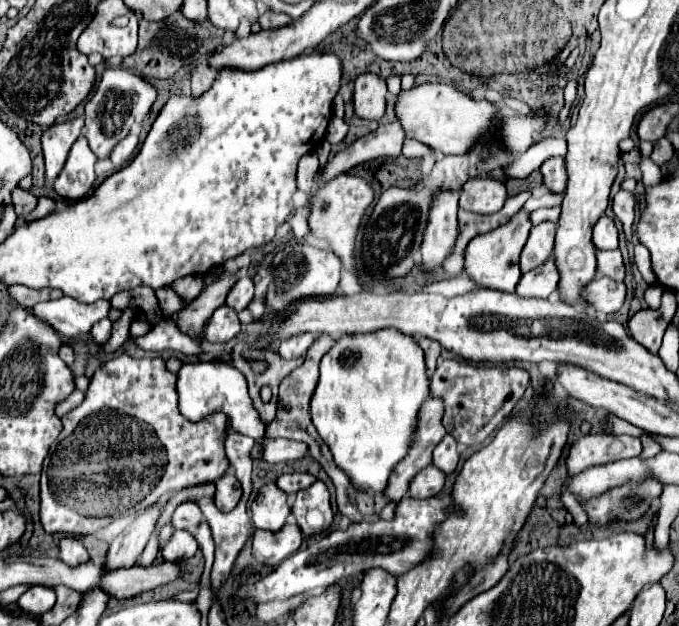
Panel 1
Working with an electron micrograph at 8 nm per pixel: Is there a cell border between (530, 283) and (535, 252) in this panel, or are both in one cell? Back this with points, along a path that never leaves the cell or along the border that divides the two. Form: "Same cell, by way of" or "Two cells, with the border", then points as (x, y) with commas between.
Two cells, with the border (522, 273), (532, 271), (533, 269), (535, 269), (535, 267), (539, 267), (539, 265), (546, 263), (553, 256)

